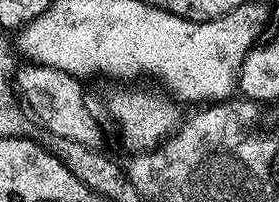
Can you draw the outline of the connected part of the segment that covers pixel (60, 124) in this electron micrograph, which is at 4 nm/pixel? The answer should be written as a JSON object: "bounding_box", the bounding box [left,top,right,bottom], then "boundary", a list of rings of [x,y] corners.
{"bounding_box":[17,63,103,147],"boundary":[[[27,63],[18,70],[17,87],[21,92],[26,108],[33,111],[40,126],[58,137],[68,137],[77,143],[85,143],[92,147],[102,146],[103,129],[87,102],[87,93],[83,90],[84,82],[78,77],[71,77],[65,71],[57,71],[53,67],[45,67]]]}

